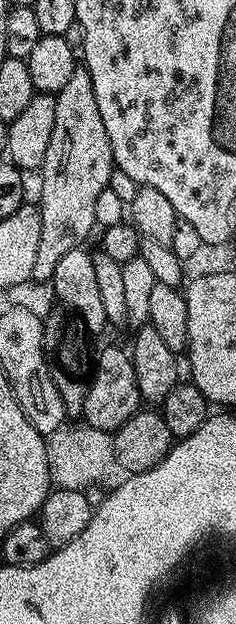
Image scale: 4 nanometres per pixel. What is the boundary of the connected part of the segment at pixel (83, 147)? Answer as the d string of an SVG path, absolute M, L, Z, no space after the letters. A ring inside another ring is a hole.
M76 66L69 82L54 96L57 113L53 116L53 137L49 137L49 149L45 149L45 161L38 176L41 242L37 245L37 265L33 265L31 274L36 284L46 284L57 269L57 261L65 253L80 250L91 230L96 230L93 213L97 197L101 189L109 187L110 175L116 169L109 133L105 133L97 109L93 77L89 77L86 67Z

